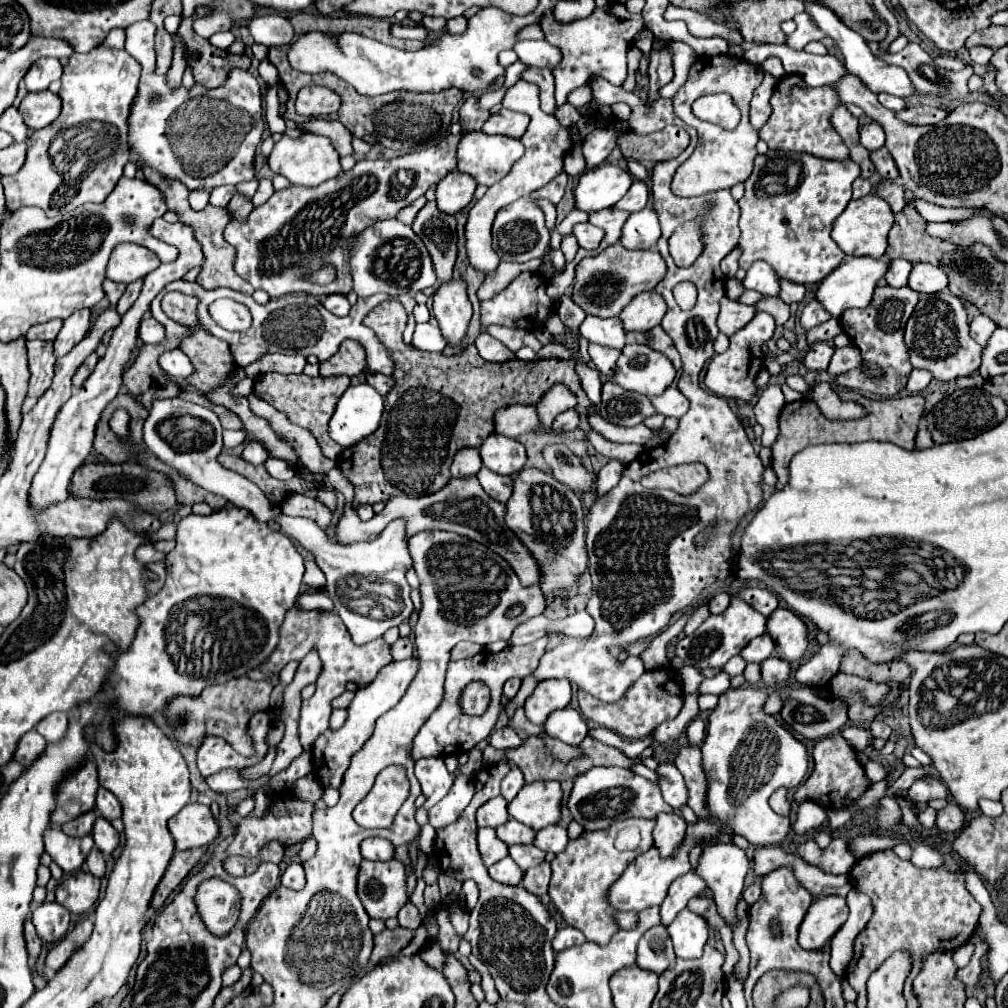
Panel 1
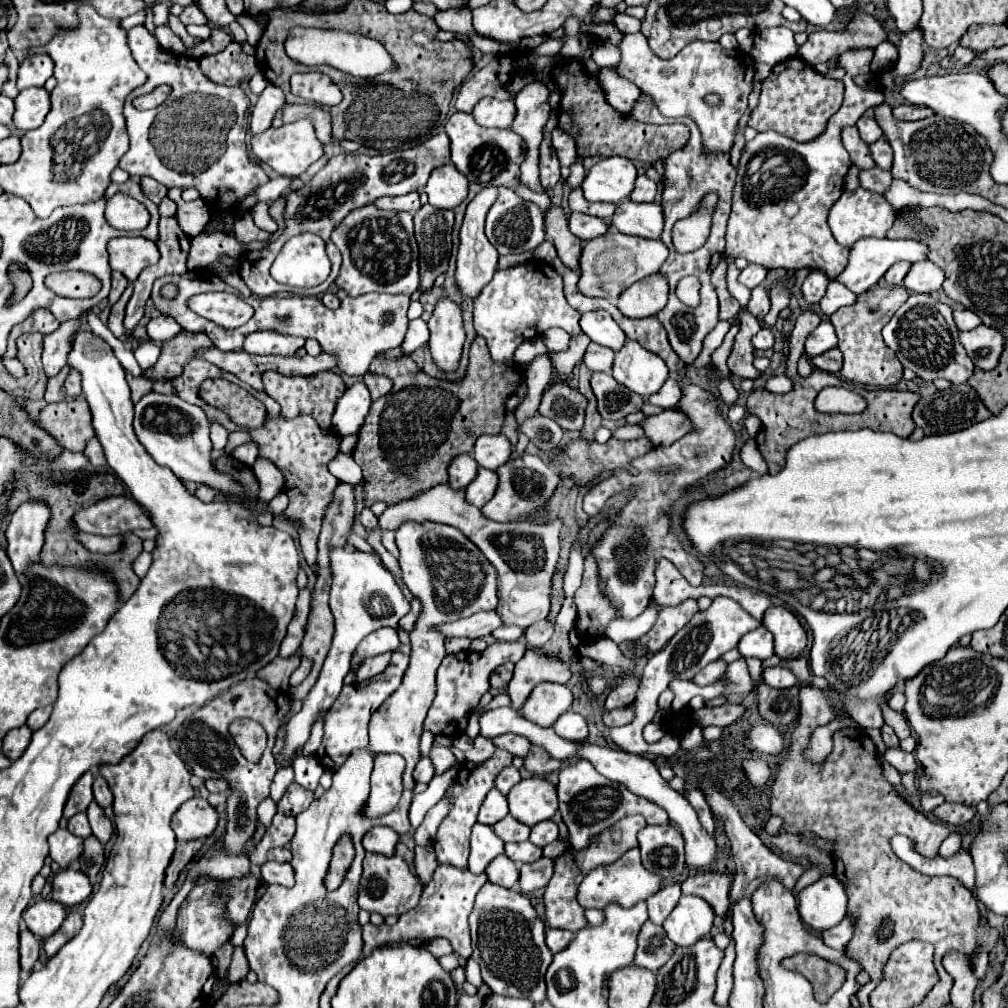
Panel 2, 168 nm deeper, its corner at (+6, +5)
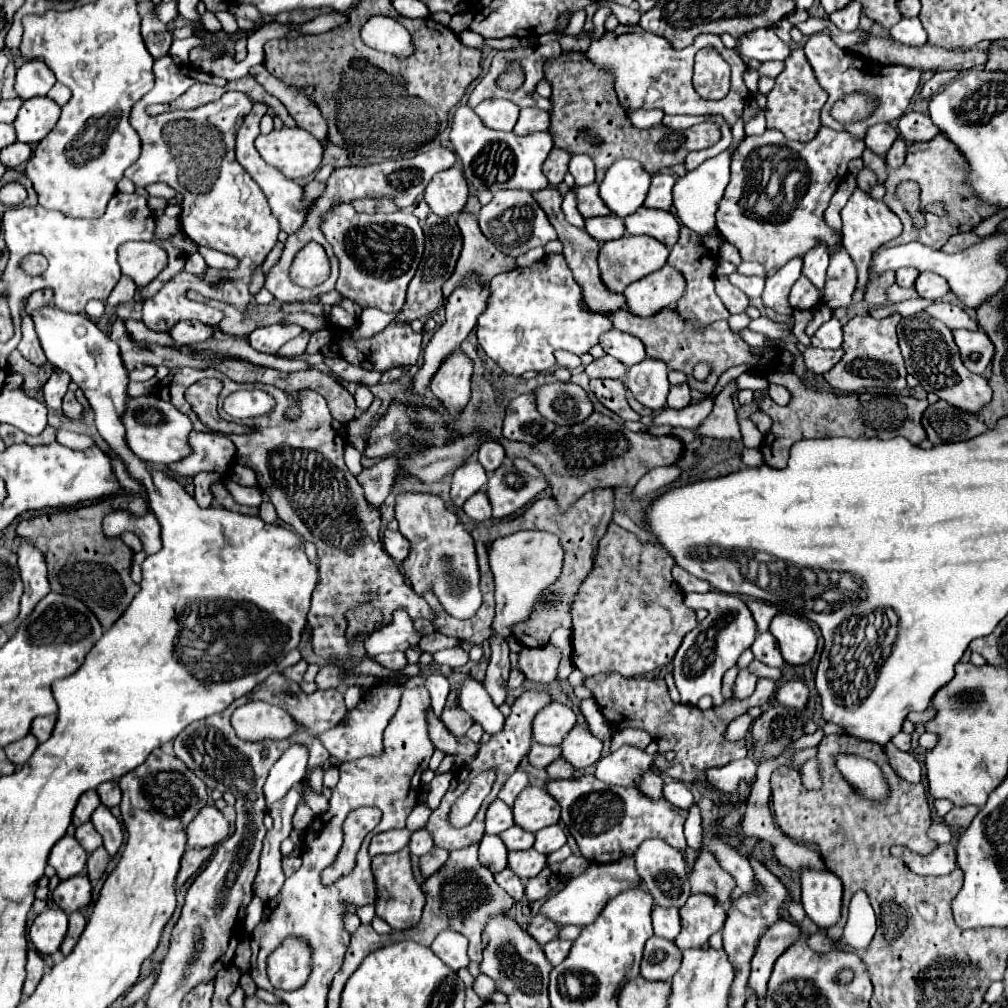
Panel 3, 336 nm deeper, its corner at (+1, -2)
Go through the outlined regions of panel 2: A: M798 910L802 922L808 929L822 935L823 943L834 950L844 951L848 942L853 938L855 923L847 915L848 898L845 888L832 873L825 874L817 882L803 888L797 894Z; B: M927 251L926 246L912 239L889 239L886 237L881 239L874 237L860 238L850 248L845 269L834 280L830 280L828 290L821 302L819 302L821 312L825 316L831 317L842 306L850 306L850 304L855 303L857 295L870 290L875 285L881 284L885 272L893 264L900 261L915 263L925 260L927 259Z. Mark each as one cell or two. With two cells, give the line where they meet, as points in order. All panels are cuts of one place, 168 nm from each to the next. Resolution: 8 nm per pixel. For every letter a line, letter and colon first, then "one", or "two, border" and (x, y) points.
A: two, border (846, 914), (841, 921), (833, 927), (825, 929), (821, 934)
B: two, border (833, 280), (838, 281), (856, 295)

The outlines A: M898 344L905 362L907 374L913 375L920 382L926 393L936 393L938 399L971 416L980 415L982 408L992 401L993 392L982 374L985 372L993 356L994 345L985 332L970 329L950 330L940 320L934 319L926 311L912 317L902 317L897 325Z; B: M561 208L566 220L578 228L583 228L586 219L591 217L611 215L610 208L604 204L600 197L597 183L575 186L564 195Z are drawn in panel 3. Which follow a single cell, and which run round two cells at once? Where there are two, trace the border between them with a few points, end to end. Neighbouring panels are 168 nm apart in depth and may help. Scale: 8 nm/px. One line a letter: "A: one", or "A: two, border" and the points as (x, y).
A: two, border (952, 330), (951, 335), (957, 346), (961, 362), (972, 372), (981, 376)
B: two, border (572, 190), (576, 208), (585, 219)

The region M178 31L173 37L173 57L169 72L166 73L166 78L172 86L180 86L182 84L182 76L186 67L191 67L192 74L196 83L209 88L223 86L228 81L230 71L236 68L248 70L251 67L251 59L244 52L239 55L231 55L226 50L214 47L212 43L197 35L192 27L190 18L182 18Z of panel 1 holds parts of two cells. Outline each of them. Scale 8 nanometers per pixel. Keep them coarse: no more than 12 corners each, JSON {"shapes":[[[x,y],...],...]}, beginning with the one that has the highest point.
{"shapes":[[[190,18],[176,33],[196,83],[228,81],[231,70],[251,67],[244,52],[231,55],[197,35]],[[177,33],[172,64],[166,78],[172,86],[182,84],[188,65],[184,58],[184,40]]]}

